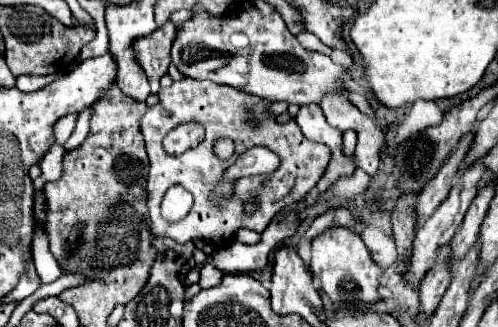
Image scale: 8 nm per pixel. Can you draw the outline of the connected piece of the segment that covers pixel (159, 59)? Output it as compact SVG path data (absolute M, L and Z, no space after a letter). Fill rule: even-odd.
M167 21L163 27L157 27L151 35L133 41L135 59L149 79L151 93L159 91L159 79L167 73L167 67L171 63L169 47L173 45L173 33L177 33L177 27L171 21Z

